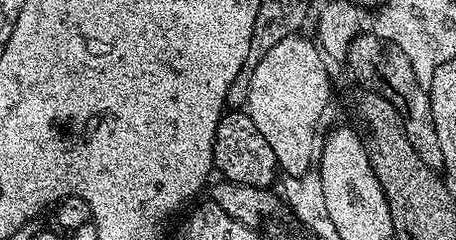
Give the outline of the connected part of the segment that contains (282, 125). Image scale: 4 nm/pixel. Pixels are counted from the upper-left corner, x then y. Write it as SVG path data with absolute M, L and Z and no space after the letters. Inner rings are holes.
M303 34L286 36L281 38L281 42L277 42L277 46L273 46L273 50L269 50L265 58L261 58L261 62L257 62L257 66L251 71L251 85L245 111L253 118L253 126L261 130L265 142L269 142L269 147L275 155L278 171L283 176L304 176L312 171L313 161L317 156L315 127L318 126L319 119L322 118L323 111L331 100L331 87L333 87L333 81L327 76L325 67L322 66L322 54L314 39L306 40Z

